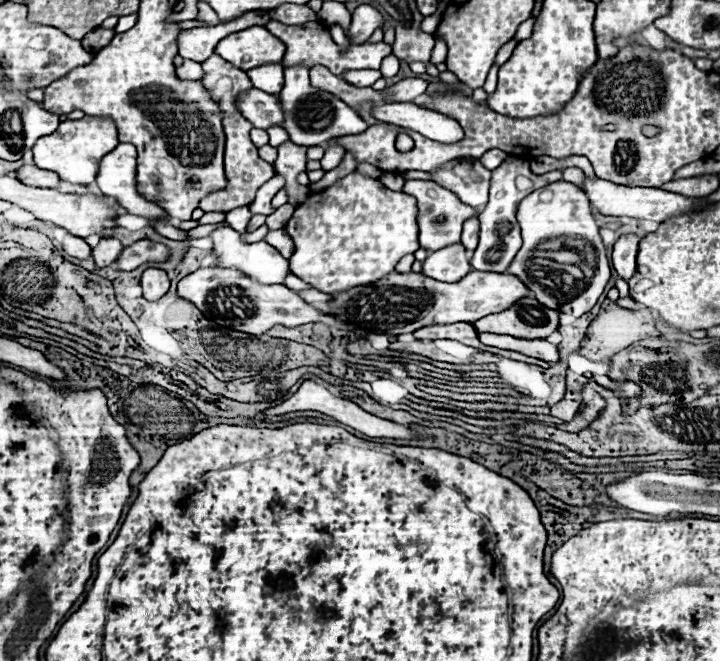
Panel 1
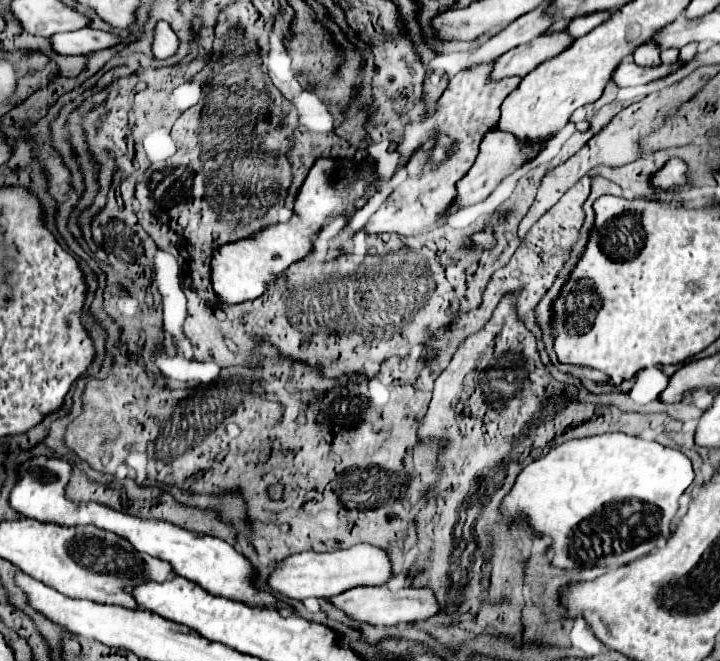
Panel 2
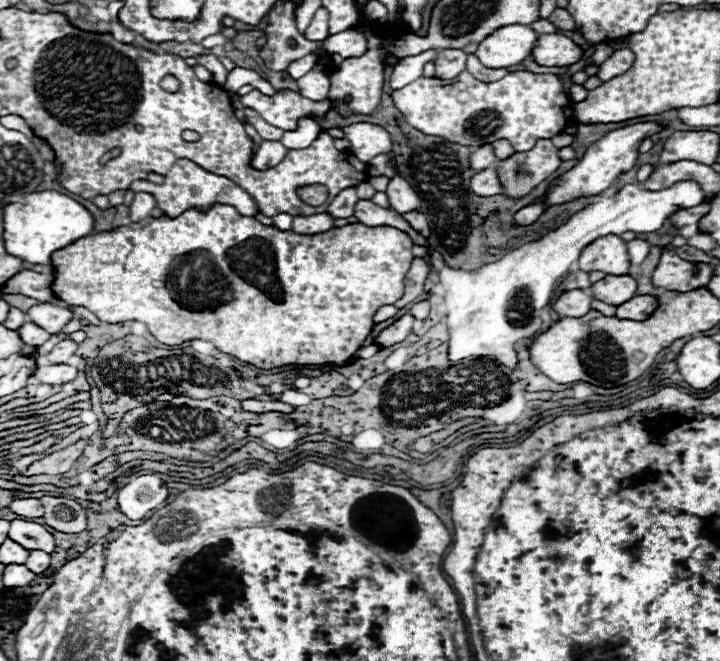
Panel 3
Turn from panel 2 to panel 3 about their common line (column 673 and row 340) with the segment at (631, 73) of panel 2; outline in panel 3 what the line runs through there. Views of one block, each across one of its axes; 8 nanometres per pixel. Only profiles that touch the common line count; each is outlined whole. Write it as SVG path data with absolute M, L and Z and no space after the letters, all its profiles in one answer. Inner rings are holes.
M62 340L56 348L52 348L52 352L48 352L46 356L46 362L50 364L68 364L70 365L70 359L78 350L78 344L72 342L72 340Z

